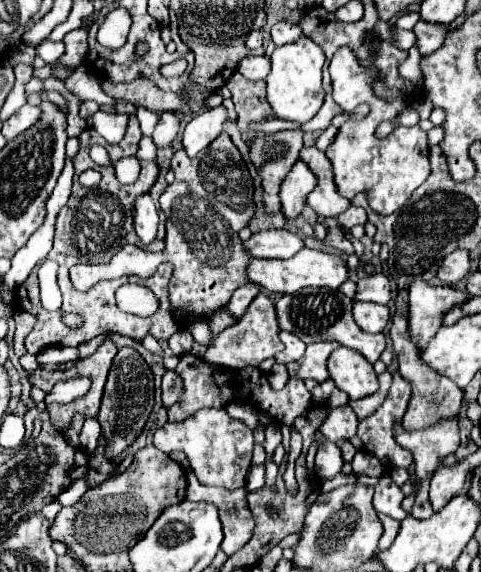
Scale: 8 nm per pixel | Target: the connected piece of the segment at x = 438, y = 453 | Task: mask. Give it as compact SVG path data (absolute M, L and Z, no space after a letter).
M456 417L444 419L440 425L432 425L424 431L404 431L402 425L396 425L396 439L414 455L414 493L402 501L402 509L410 513L420 481L432 479L442 465L442 459L456 453L460 445L458 421Z

